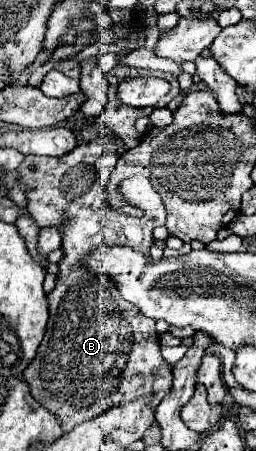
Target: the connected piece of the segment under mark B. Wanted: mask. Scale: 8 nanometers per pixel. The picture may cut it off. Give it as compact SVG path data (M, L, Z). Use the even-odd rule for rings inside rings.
M102 125L98 143L82 145L76 151L72 149L64 157L28 155L16 169L18 181L26 191L26 201L28 201L26 207L32 219L40 227L56 225L62 221L62 249L66 257L60 263L56 287L48 295L50 319L48 319L44 341L38 347L36 359L26 367L24 381L30 385L34 399L38 399L42 407L46 407L62 421L64 433L72 431L78 423L84 423L86 419L96 419L98 415L102 415L102 411L106 411L106 407L114 407L114 403L124 403L142 397L146 405L154 409L164 399L164 395L170 393L170 383L172 383L172 375L170 375L172 365L160 353L156 321L140 315L140 311L132 303L122 299L122 295L116 291L114 285L104 283L96 275L88 273L86 267L82 265L90 249L98 245L128 245L132 249L148 253L154 243L152 229L156 227L156 223L152 219L138 219L110 209L106 197L106 183L110 179L116 161L118 161L116 139L112 131L106 125Z

